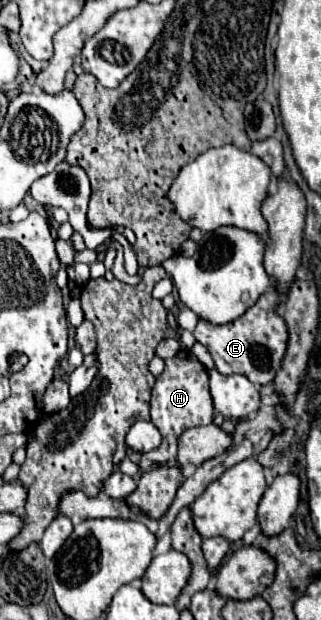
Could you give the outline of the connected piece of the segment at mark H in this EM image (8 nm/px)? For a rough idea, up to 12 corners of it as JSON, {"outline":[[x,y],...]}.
{"outline":[[188,351],[166,359],[150,415],[162,443],[146,457],[176,459],[178,435],[214,415],[206,367]]}

